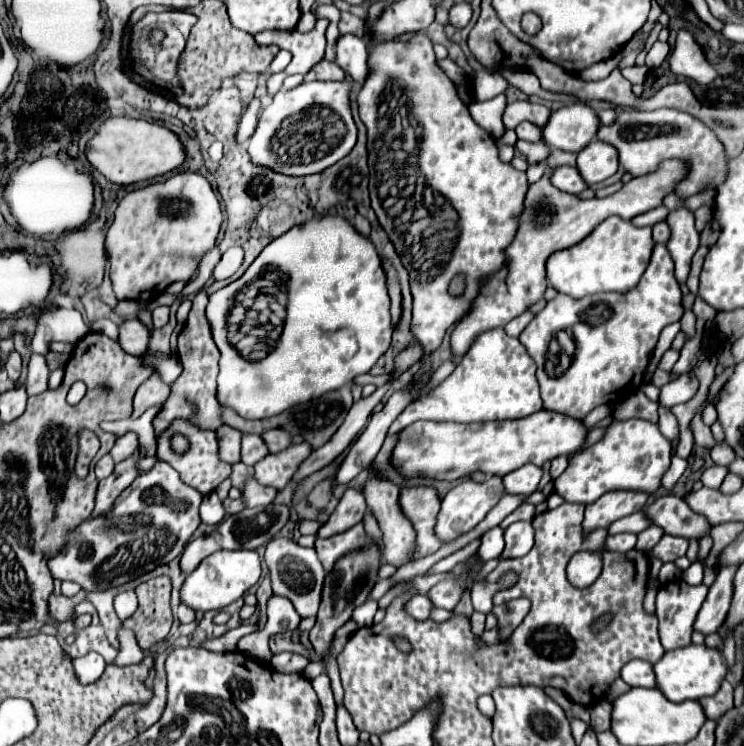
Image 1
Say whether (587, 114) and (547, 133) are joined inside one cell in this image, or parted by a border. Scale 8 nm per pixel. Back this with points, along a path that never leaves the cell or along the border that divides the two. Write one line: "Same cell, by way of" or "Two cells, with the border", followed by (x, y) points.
Same cell, by way of (566, 126)

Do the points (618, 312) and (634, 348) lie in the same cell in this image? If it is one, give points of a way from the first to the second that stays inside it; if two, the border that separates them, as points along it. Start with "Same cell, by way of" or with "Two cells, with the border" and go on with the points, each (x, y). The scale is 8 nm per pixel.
Same cell, by way of (627, 340)

